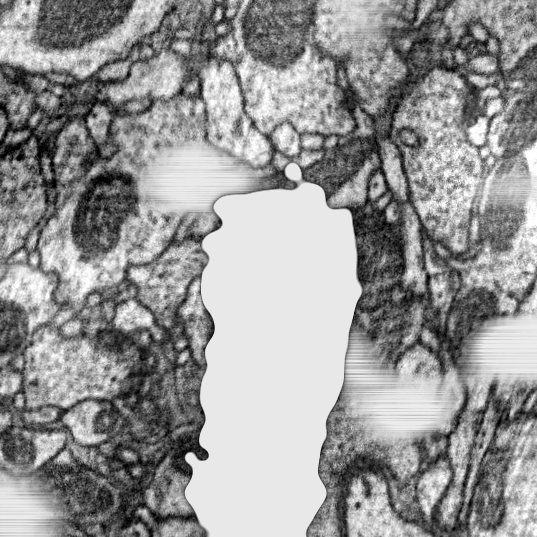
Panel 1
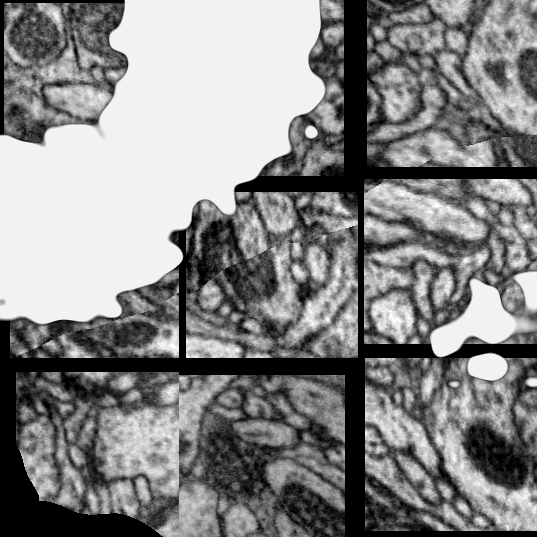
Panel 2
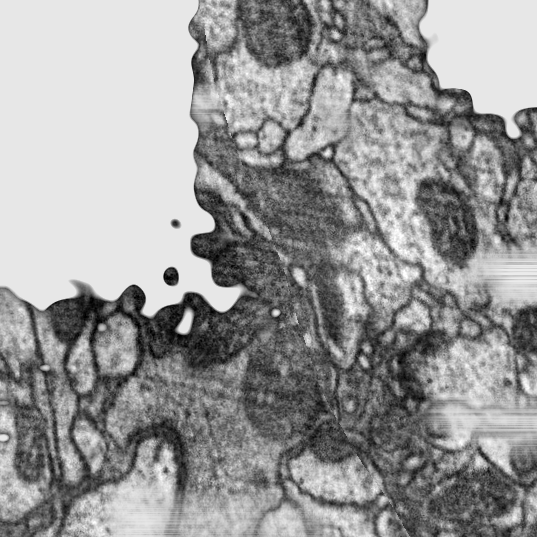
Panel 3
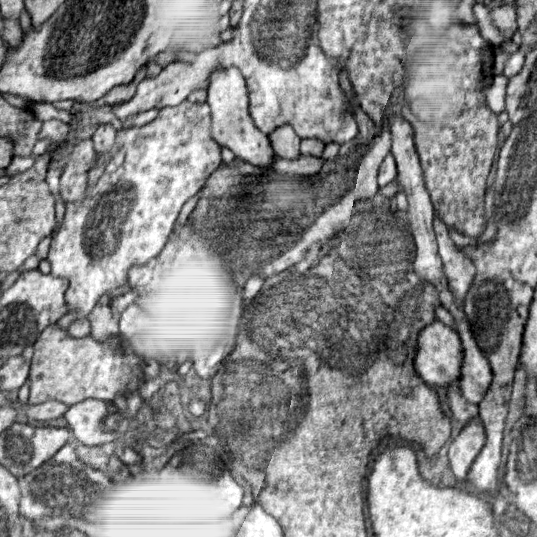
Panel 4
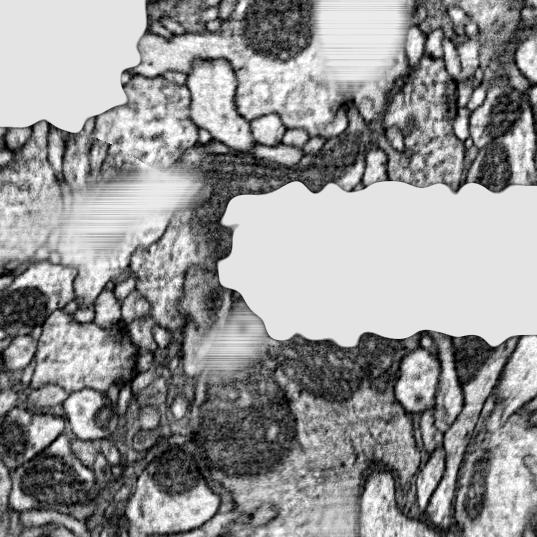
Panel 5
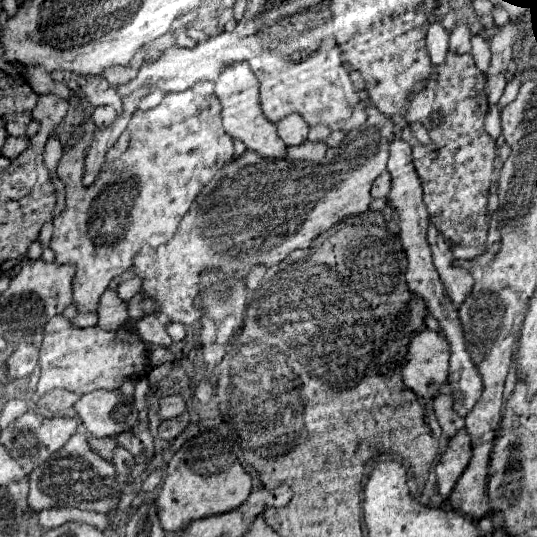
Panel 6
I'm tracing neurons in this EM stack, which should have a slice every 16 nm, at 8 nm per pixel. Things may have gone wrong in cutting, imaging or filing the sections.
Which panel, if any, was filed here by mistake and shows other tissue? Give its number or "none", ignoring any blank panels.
2

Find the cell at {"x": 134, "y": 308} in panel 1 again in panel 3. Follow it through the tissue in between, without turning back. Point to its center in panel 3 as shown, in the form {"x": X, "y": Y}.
{"x": 415, "y": 318}

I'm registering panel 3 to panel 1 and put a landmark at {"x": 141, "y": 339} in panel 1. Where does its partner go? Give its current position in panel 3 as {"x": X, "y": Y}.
{"x": 404, "y": 341}

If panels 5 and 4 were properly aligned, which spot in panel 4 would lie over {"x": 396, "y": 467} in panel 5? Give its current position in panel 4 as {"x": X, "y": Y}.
{"x": 418, "y": 441}

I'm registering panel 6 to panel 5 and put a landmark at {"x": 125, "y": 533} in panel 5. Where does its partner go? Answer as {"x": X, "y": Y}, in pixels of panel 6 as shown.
{"x": 157, "y": 521}

